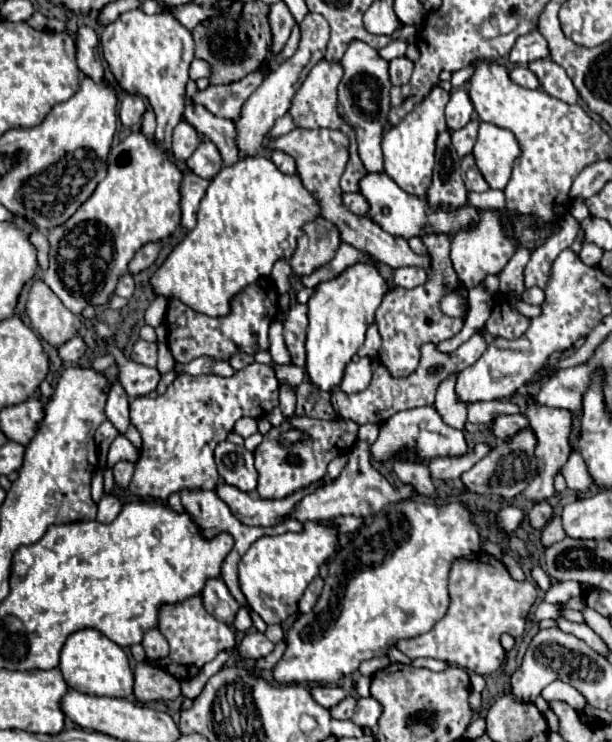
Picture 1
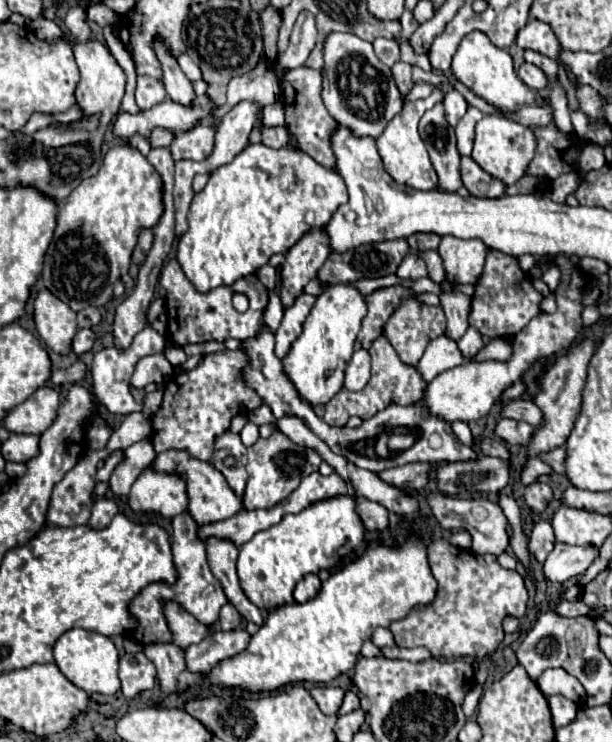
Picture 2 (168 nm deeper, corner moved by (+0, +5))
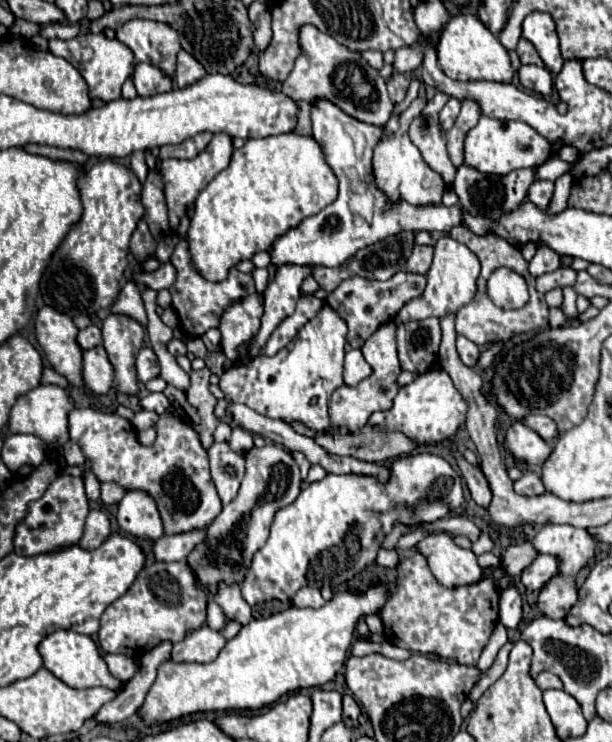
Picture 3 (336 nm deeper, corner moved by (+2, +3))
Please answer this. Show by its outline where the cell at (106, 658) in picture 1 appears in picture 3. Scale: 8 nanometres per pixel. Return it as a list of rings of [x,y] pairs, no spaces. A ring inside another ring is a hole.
[[[58,630],[50,636],[46,636],[46,640],[42,640],[40,654],[44,658],[44,668],[48,668],[56,678],[60,678],[64,684],[68,684],[72,688],[102,686],[102,688],[118,690],[122,686],[120,680],[110,676],[110,670],[102,658],[102,652],[98,650],[96,642],[86,634],[78,634],[72,630]]]

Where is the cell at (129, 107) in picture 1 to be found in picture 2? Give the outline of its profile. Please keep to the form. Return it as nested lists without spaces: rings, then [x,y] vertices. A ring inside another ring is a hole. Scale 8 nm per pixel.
[[[138,76],[138,86],[136,86],[136,104],[140,108],[152,108],[154,104],[166,100],[166,90],[162,80],[152,78],[152,76]]]

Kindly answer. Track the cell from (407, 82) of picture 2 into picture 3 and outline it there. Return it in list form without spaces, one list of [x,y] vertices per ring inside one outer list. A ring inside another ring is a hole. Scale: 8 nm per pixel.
[[[394,72],[394,76],[390,76],[390,80],[388,80],[388,92],[396,104],[402,102],[408,92],[408,76],[402,72]]]

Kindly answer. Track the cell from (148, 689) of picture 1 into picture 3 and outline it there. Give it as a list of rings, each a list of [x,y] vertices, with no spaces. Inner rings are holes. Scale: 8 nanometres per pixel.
[[[104,654],[104,660],[108,664],[108,670],[114,678],[120,682],[128,682],[134,678],[134,674],[140,670],[140,662],[126,654]]]

